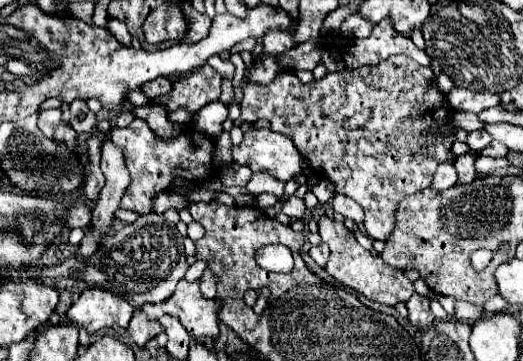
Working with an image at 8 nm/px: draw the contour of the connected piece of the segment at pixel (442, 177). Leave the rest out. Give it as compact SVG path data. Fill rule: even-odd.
M441 162L441 166L435 172L435 178L433 178L431 188L433 190L447 190L447 188L451 188L455 184L457 184L455 162Z

